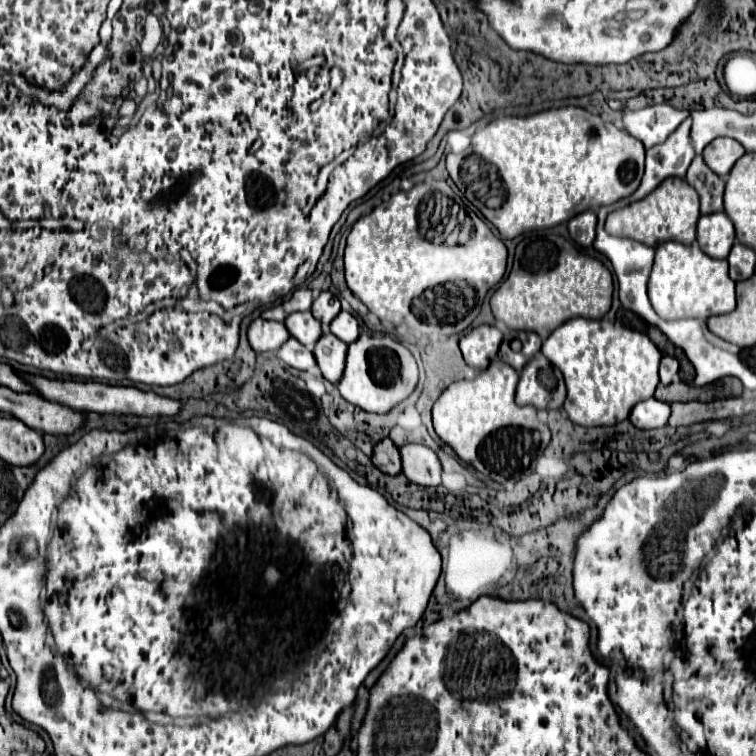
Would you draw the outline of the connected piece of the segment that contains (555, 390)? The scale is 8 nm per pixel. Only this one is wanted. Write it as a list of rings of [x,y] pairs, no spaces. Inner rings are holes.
[[[536,353],[524,367],[518,387],[516,403],[534,405],[536,409],[560,409],[566,399],[564,377],[542,353]]]

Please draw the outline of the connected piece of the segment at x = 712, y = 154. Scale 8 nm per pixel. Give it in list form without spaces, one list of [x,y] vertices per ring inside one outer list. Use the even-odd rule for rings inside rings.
[[[720,137],[714,139],[706,149],[704,149],[704,161],[706,165],[720,177],[726,177],[734,163],[746,153],[746,149],[730,137]]]

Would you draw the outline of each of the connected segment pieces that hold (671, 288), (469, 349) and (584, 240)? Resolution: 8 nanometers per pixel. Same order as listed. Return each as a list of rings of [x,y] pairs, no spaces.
[[[666,241],[666,243],[656,247],[656,259],[654,259],[654,267],[652,267],[650,281],[648,281],[648,297],[650,297],[654,311],[664,321],[680,321],[684,317],[694,317],[696,321],[700,321],[702,333],[704,333],[704,325],[706,325],[708,317],[730,313],[736,307],[734,281],[728,275],[728,263],[724,259],[708,257],[706,253],[702,253],[698,243],[684,245],[684,243],[678,243],[678,241]]]
[[[480,325],[460,337],[460,351],[466,363],[474,369],[486,369],[496,357],[502,343],[502,333],[492,325]]]
[[[584,211],[576,217],[572,217],[568,221],[568,231],[570,231],[570,237],[578,245],[590,247],[596,237],[596,211]]]

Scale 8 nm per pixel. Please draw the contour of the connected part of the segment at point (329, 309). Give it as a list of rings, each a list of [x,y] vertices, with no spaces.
[[[324,291],[324,293],[320,293],[320,297],[318,297],[318,299],[314,299],[312,315],[322,323],[324,331],[328,329],[330,321],[332,321],[338,313],[340,313],[340,301],[338,301],[332,293]]]

